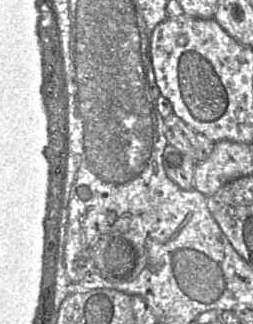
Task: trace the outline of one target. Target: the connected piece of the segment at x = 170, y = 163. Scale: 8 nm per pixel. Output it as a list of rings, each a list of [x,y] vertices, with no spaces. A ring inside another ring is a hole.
[[[167,144],[163,153],[163,166],[168,178],[179,188],[185,191],[194,189],[196,163],[191,157]]]

